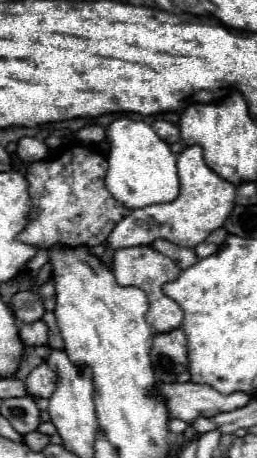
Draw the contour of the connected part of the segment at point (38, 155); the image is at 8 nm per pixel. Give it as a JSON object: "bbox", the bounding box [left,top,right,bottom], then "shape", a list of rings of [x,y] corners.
{"bbox":[17,137,49,163],"shape":[[[23,137],[19,143],[17,143],[17,157],[25,163],[35,163],[35,161],[41,161],[45,159],[49,153],[49,149],[45,147],[45,143],[37,141],[37,139],[31,139],[31,137]]]}

